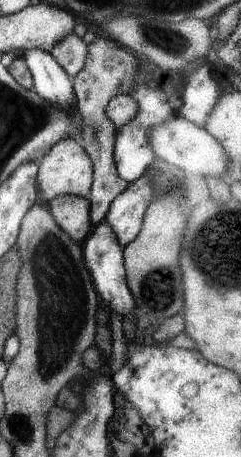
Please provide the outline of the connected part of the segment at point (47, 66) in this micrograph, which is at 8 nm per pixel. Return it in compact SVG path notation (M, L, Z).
M25 49L23 53L33 78L32 90L59 109L78 109L72 77L42 49Z

